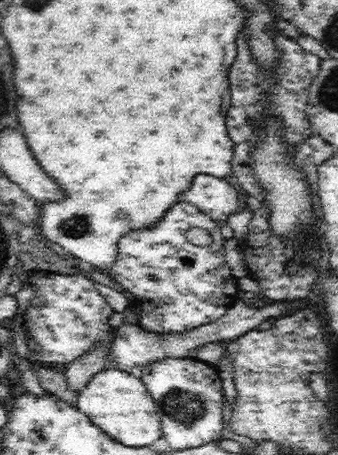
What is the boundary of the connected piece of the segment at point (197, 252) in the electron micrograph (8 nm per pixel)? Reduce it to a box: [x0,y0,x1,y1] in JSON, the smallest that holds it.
[108,199,239,334]

